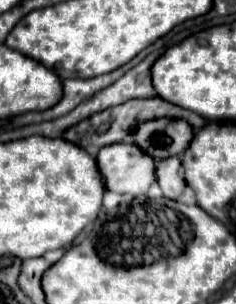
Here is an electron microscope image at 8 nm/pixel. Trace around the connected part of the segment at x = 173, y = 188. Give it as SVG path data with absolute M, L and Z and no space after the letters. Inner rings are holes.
M173 156L173 158L157 162L155 176L157 176L159 188L163 190L163 196L171 198L171 200L177 200L179 194L183 192L183 188L185 188L185 180L181 176L181 162L179 162L179 158Z

